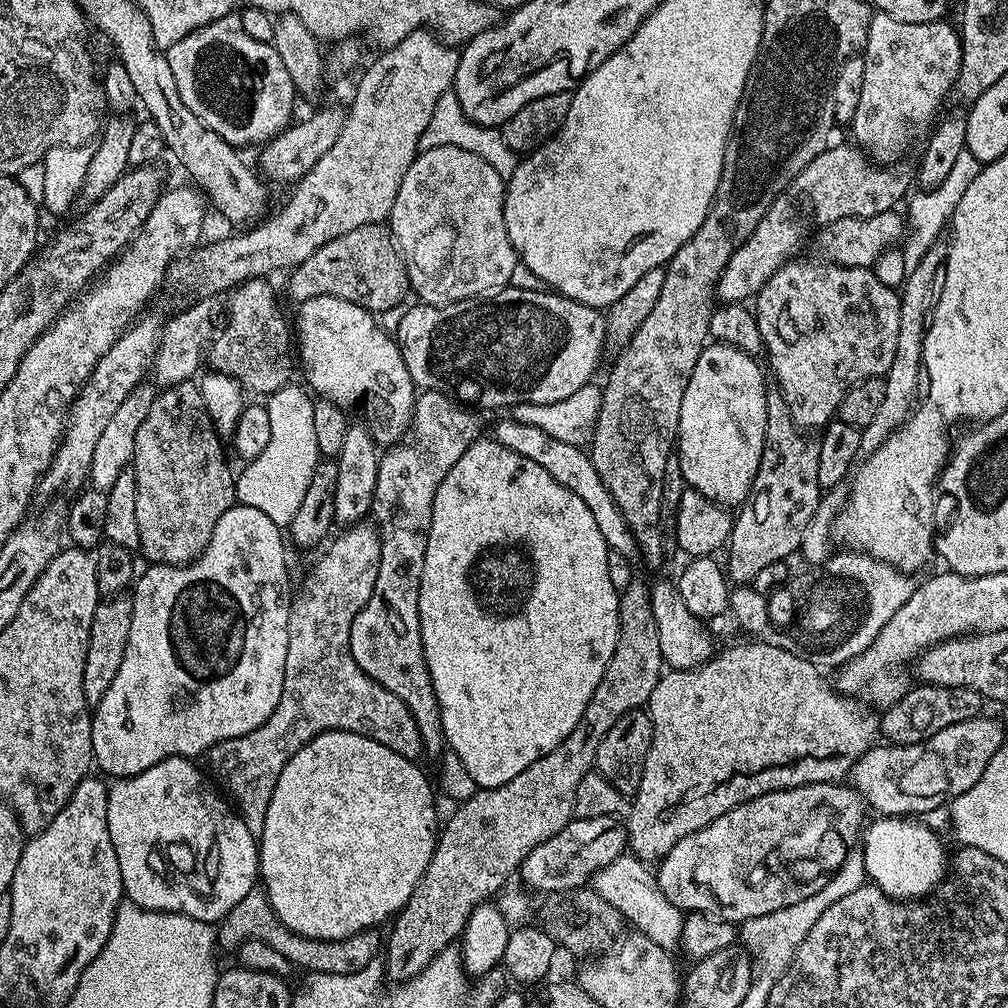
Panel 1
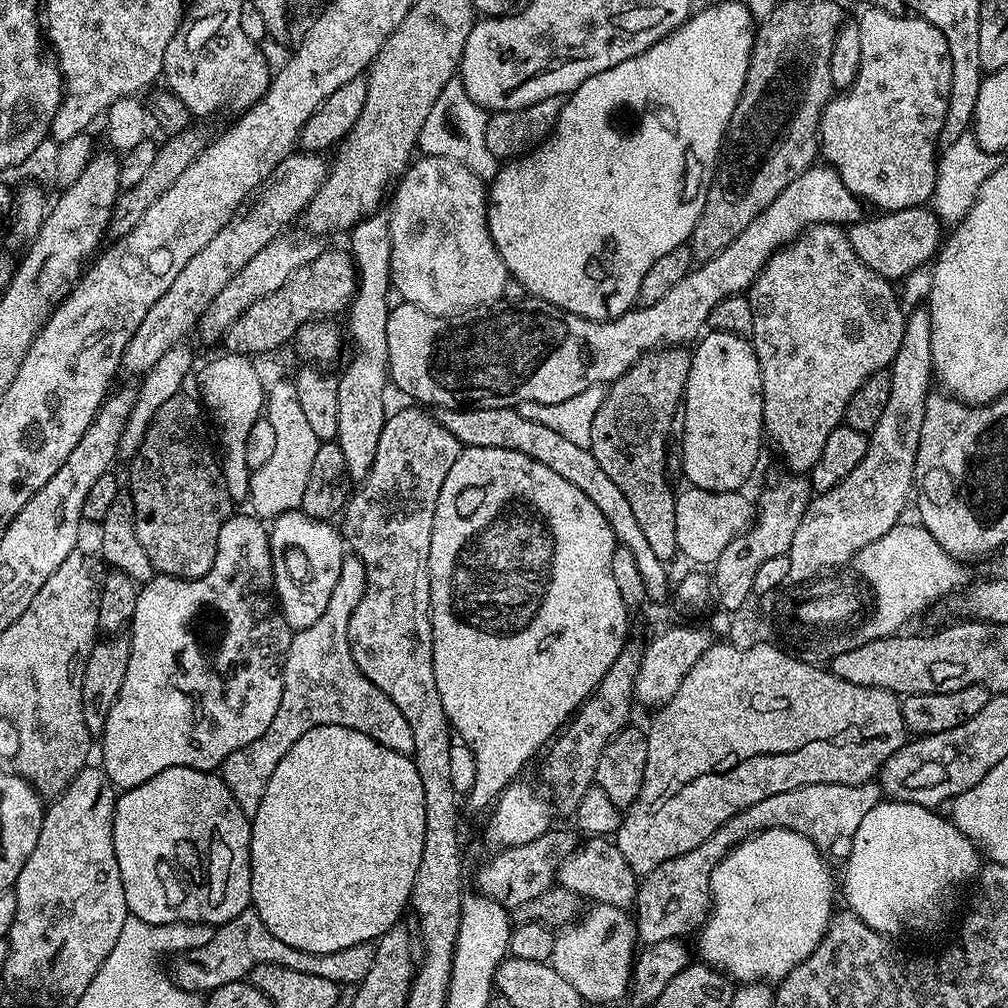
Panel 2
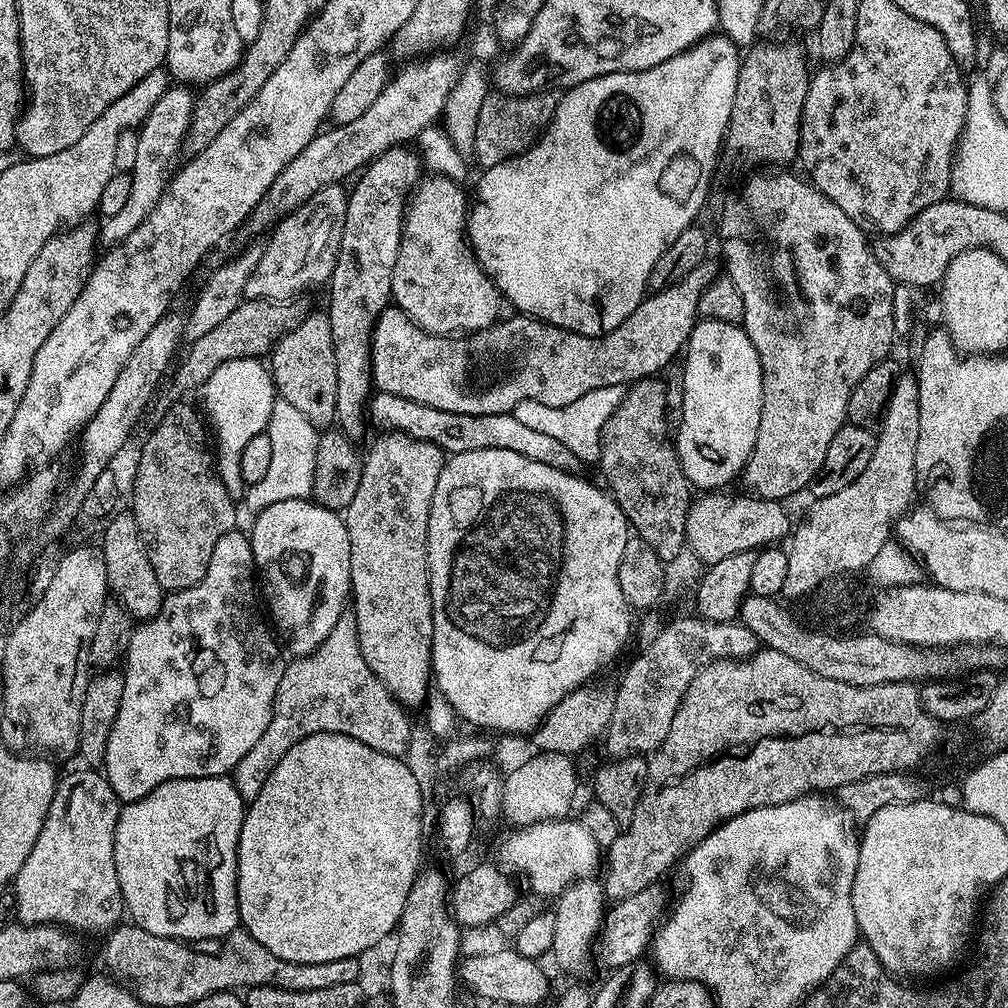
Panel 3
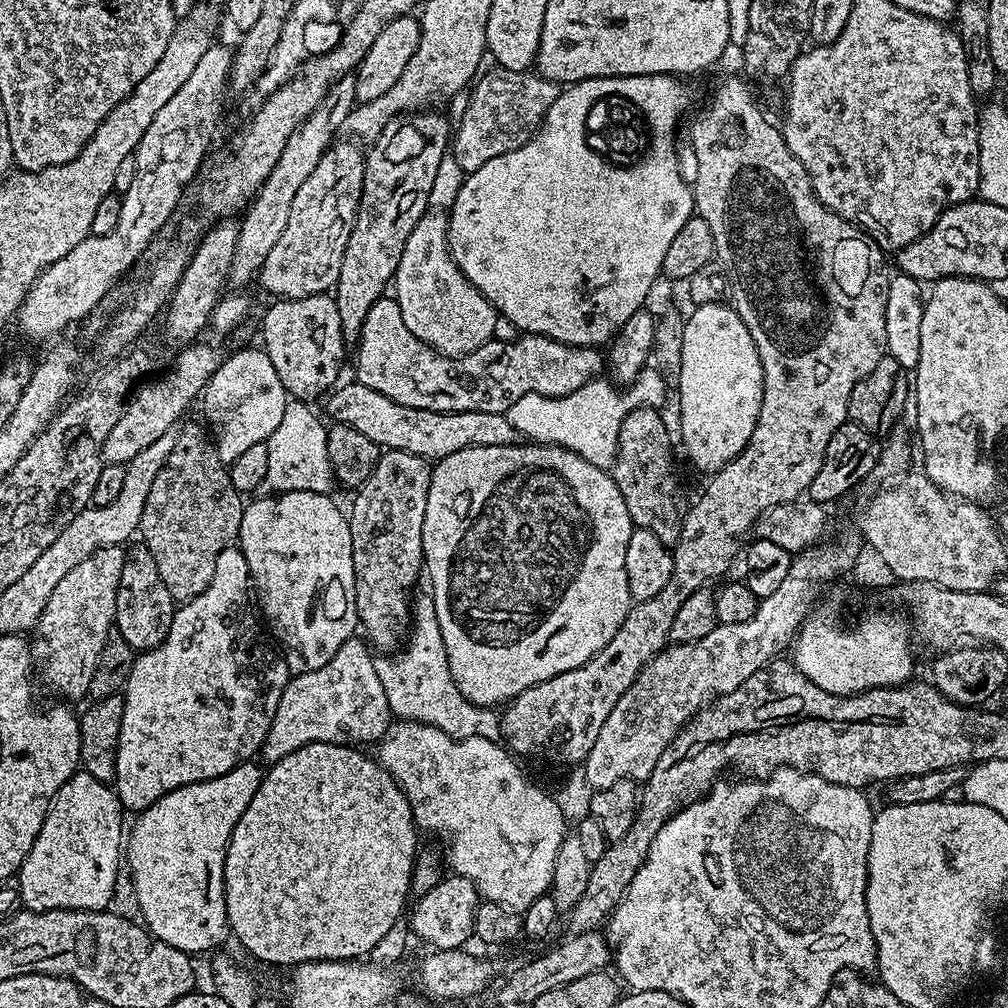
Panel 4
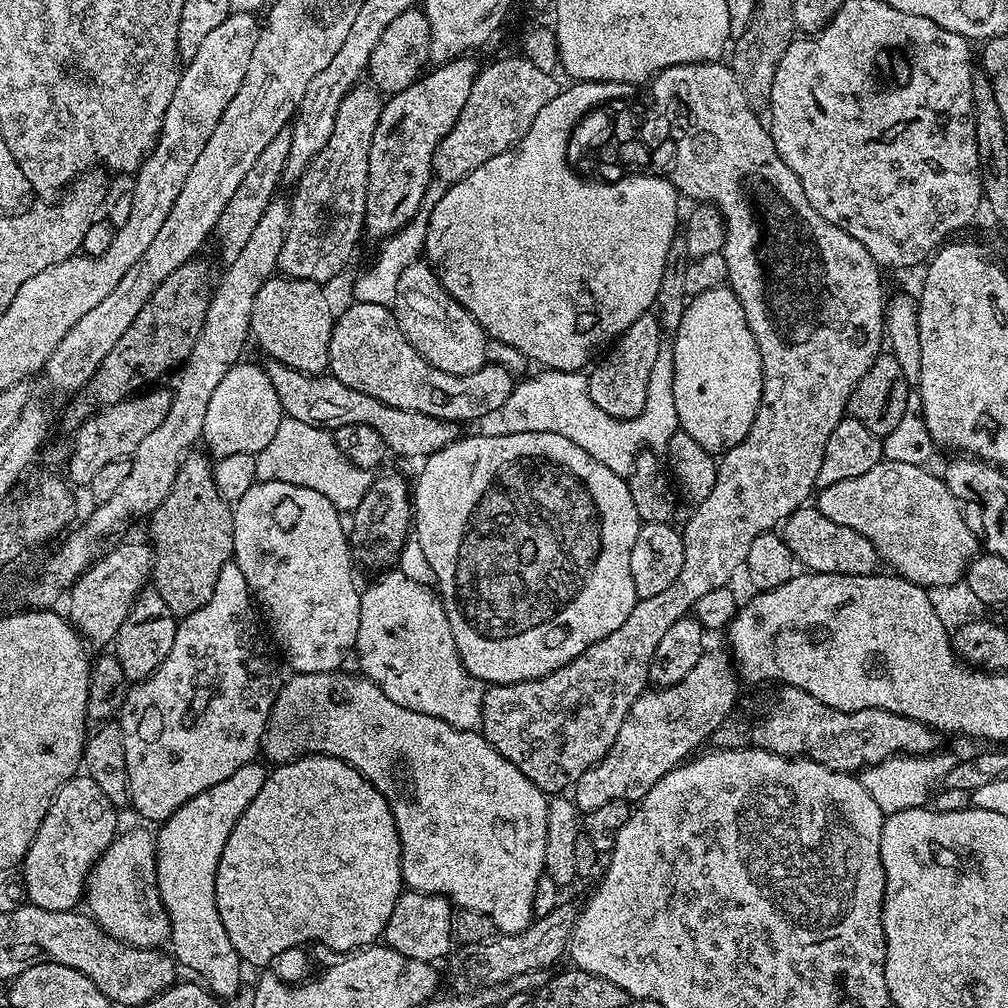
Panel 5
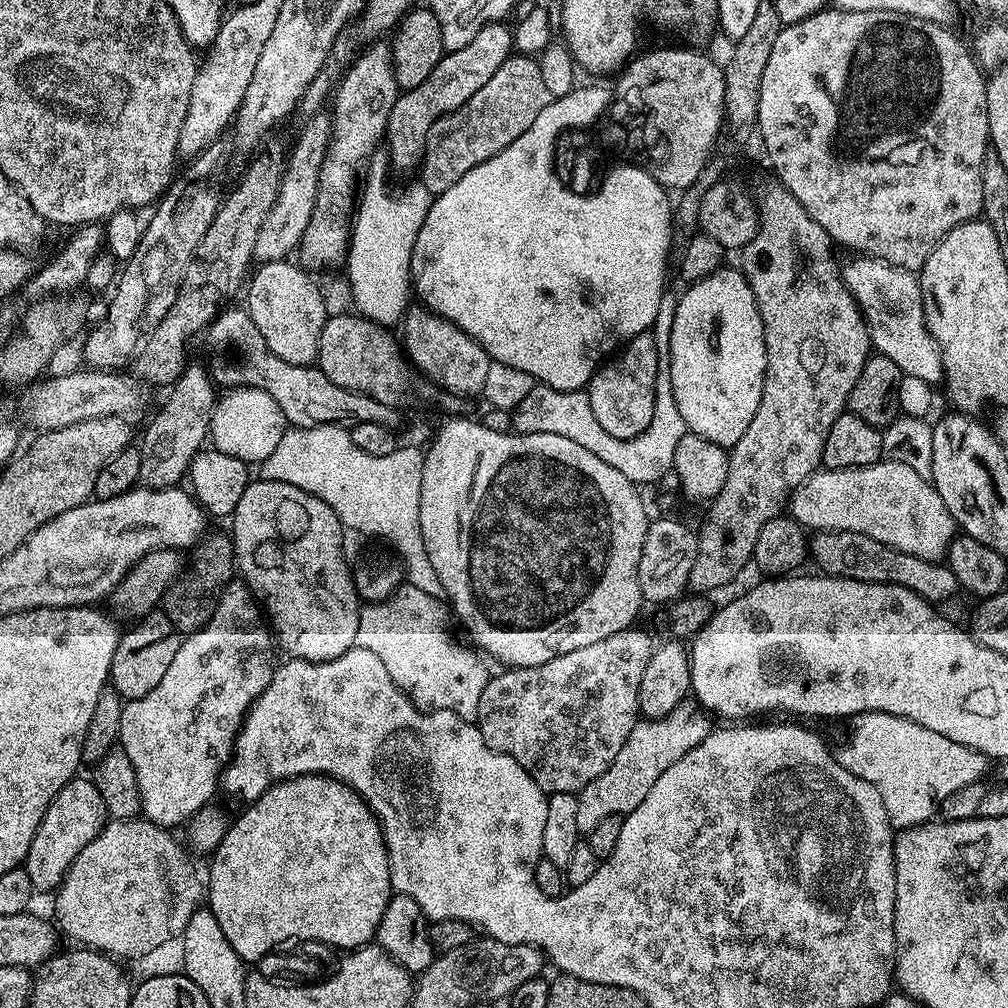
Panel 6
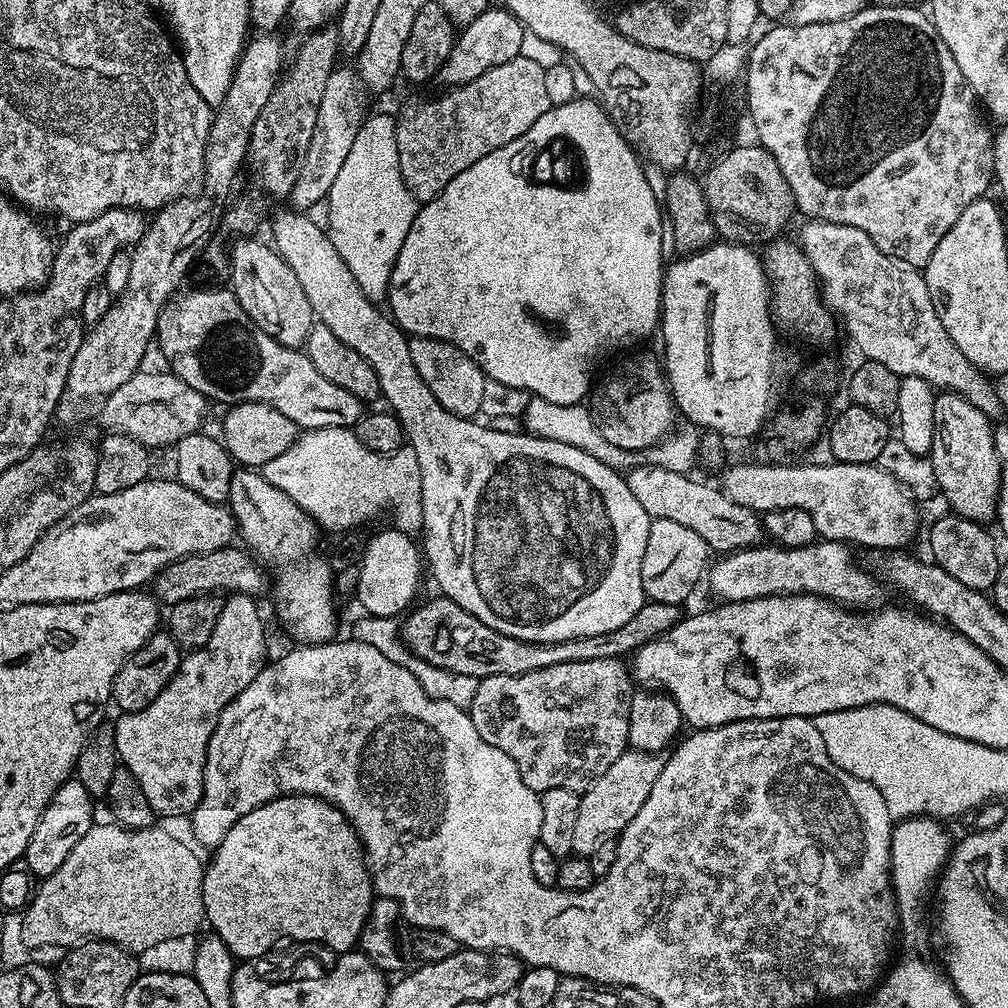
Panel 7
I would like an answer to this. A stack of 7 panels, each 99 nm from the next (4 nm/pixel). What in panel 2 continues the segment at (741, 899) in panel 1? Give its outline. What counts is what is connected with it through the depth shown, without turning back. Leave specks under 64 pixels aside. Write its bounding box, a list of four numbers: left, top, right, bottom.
[634,782,882,946]

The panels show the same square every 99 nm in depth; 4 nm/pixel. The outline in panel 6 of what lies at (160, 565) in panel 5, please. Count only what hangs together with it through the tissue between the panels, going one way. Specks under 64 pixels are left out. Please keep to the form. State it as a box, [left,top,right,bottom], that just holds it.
[162,535,234,634]

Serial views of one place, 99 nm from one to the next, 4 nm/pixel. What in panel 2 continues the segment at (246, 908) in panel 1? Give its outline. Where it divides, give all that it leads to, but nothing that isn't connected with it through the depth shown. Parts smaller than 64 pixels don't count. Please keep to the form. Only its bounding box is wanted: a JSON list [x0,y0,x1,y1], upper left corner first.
[174,906,376,994]

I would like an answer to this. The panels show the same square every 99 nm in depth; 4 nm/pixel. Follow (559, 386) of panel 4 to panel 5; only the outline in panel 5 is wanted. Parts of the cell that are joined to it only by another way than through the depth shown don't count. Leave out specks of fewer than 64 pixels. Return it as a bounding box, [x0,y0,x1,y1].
[327,300,514,420]

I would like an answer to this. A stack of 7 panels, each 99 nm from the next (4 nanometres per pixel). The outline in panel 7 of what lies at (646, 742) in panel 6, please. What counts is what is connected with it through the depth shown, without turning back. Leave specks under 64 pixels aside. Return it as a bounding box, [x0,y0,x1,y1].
[573,750,665,858]

